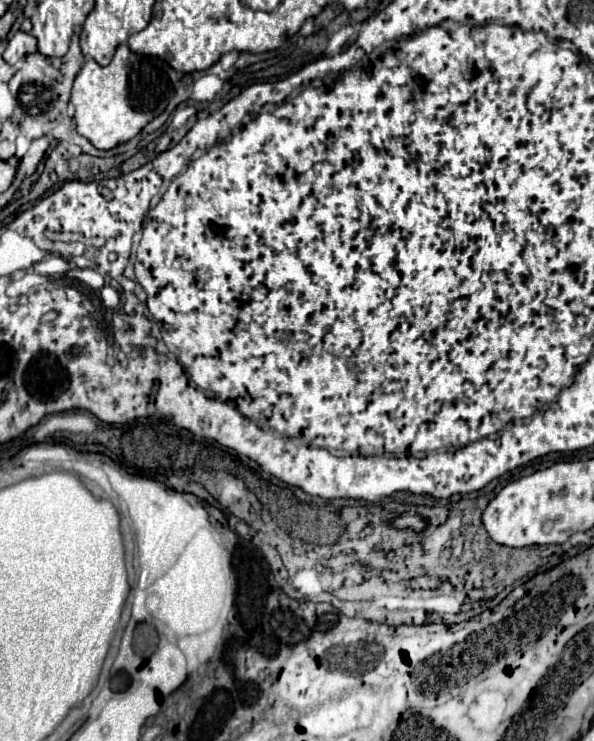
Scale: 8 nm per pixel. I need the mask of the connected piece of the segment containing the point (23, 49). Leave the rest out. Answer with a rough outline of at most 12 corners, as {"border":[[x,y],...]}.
{"border":[[19,30],[9,40],[3,58],[15,64],[37,52],[37,40]]}

